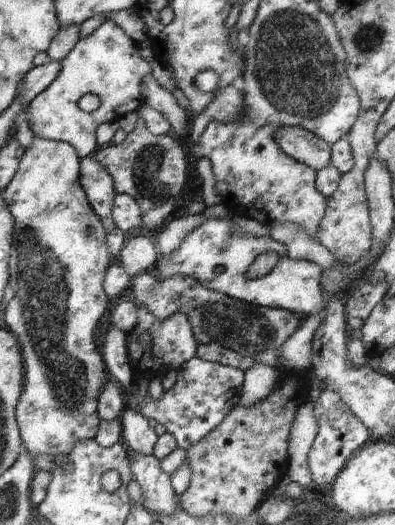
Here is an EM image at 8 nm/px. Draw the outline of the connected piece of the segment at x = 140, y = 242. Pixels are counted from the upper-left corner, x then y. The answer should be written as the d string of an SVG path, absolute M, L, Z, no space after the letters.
M147 232L130 234L125 248L122 250L120 260L126 271L131 275L135 275L142 270L148 270L149 267L156 265L159 257L157 246L151 234Z

